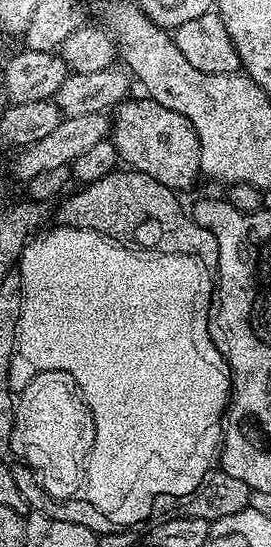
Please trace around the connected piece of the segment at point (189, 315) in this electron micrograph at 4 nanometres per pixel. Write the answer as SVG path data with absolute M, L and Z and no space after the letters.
M57 225L54 231L46 230L46 235L38 234L25 244L19 260L21 280L21 325L17 337L17 351L38 372L62 371L77 382L85 404L91 409L95 421L95 441L85 463L84 498L88 499L103 517L113 520L114 528L133 527L149 515L153 502L160 495L181 495L188 497L197 490L203 477L214 466L215 456L223 438L223 416L231 398L231 376L225 365L221 350L213 343L211 334L211 308L215 303L215 283L205 283L201 267L192 259L178 257L146 257L128 246L112 239L106 239L98 231L84 231L78 227Z

